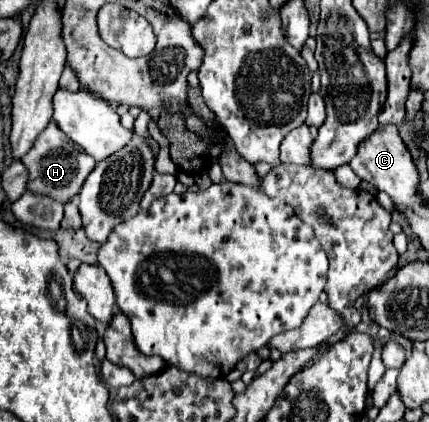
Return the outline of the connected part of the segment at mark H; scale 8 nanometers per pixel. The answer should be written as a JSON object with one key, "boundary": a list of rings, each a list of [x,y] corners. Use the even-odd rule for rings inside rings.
{"boundary":[[[54,120],[36,138],[30,152],[22,158],[22,164],[28,168],[28,184],[26,184],[28,192],[38,192],[42,196],[54,196],[54,200],[62,200],[62,204],[66,204],[74,196],[78,196],[86,176],[96,168],[96,162],[92,160],[92,156],[82,152],[82,148],[78,148],[78,144],[74,144],[58,128],[58,124],[54,124]],[[78,180],[82,180],[82,182],[78,182]]]}

